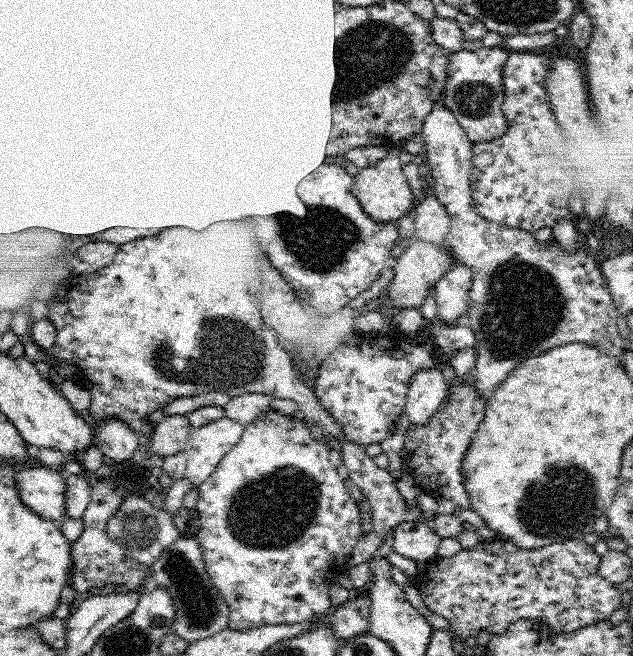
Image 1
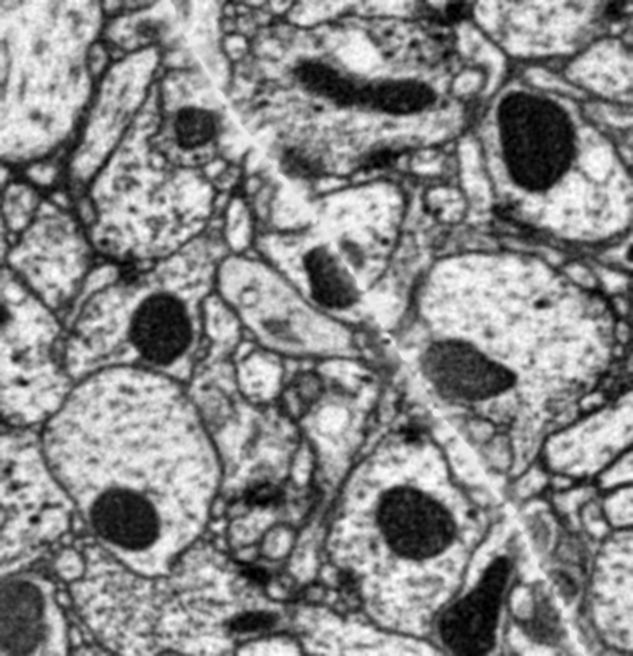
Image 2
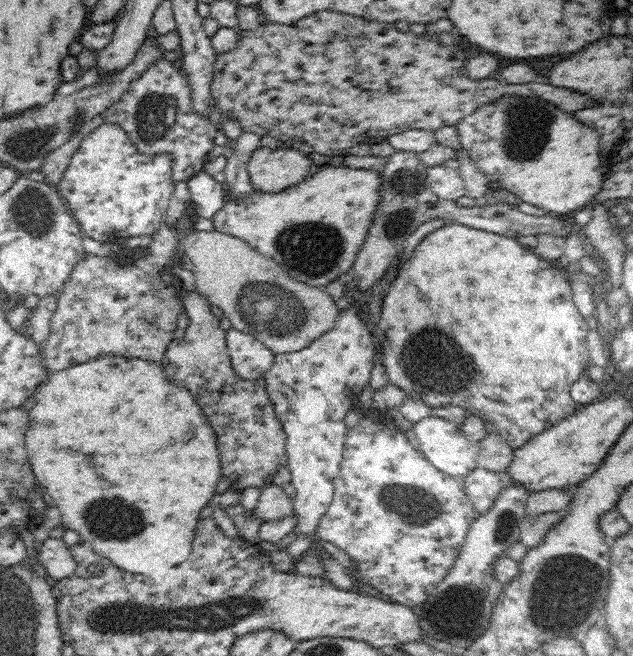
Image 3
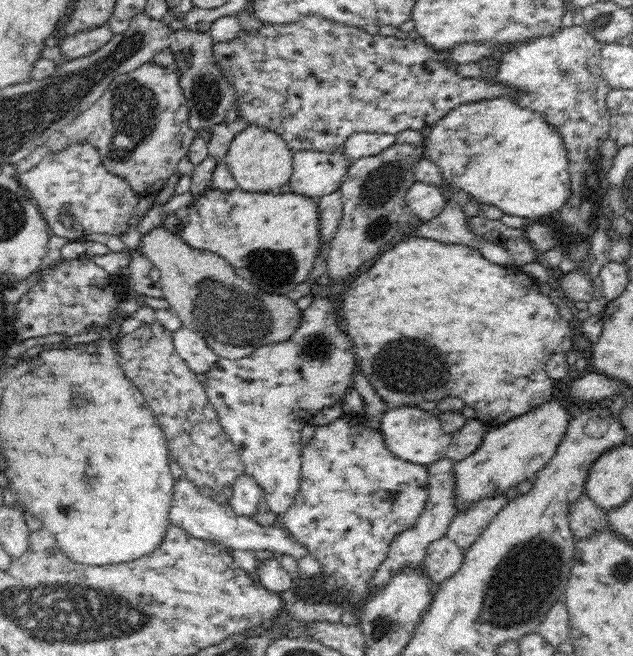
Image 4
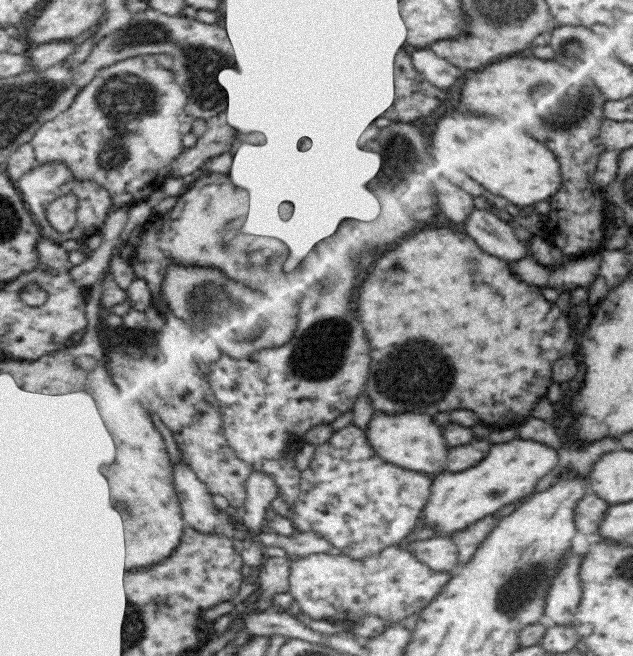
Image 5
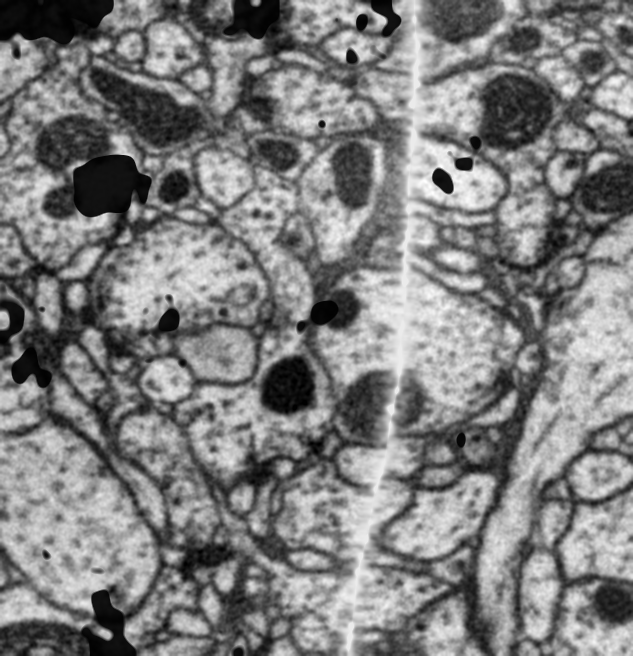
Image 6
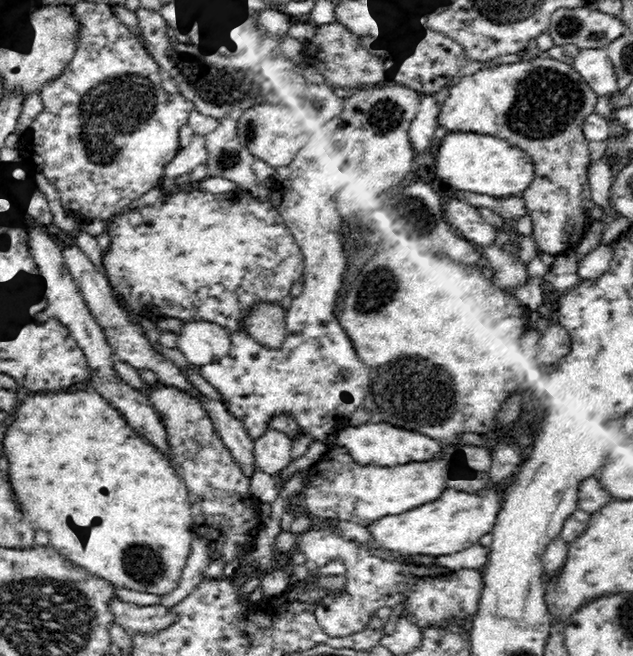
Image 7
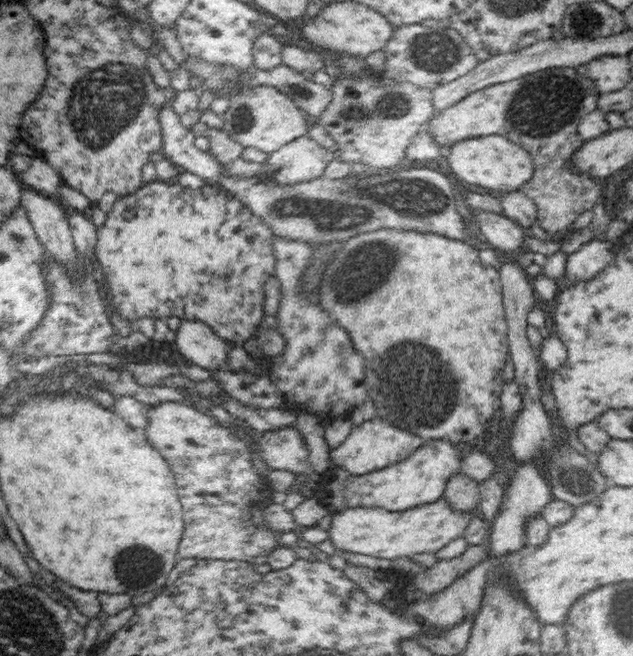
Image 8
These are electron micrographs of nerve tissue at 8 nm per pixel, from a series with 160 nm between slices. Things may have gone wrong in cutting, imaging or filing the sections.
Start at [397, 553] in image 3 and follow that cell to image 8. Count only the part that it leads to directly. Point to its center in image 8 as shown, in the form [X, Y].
[424, 478]

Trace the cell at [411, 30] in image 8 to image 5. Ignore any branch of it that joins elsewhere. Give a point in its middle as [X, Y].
[439, 72]

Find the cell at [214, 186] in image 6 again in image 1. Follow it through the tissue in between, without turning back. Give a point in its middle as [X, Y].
[385, 198]

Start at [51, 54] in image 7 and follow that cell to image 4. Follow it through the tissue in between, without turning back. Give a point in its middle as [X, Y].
[96, 8]

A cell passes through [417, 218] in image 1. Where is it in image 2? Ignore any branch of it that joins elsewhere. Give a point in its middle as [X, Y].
[240, 232]

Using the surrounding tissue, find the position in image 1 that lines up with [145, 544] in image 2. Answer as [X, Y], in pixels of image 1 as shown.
[535, 534]

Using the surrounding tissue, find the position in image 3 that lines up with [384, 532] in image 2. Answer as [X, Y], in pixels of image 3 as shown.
[373, 512]

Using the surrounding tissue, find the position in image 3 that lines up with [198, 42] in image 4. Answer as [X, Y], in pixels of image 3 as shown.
[210, 54]

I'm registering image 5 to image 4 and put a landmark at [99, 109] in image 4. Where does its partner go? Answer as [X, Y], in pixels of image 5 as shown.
[93, 104]

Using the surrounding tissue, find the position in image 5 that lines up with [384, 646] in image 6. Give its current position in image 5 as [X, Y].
[399, 635]

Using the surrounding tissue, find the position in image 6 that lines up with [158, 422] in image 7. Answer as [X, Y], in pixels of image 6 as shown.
[129, 459]

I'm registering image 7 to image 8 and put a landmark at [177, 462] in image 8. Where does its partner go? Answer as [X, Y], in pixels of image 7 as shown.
[180, 459]

